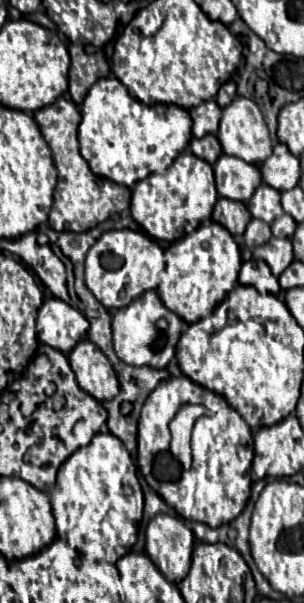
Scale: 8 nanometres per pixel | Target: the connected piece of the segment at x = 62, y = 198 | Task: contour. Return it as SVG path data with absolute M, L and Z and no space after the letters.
M58 98L48 108L36 110L34 120L42 130L44 140L48 142L54 164L58 170L58 184L54 190L54 204L50 212L50 228L56 232L86 232L94 228L96 224L104 222L112 214L118 214L130 207L131 192L134 186L118 186L116 182L96 176L86 160L80 156L78 150L78 124L80 124L80 112L72 100Z

